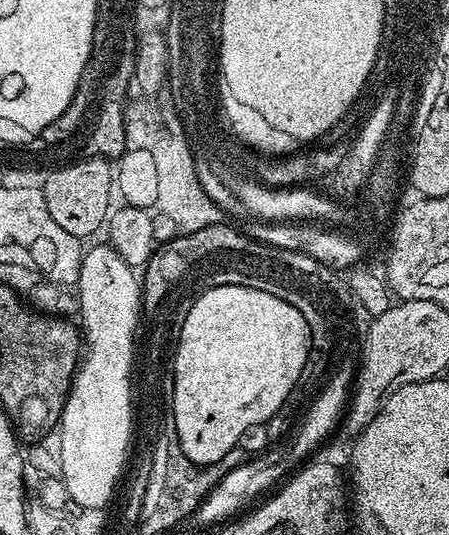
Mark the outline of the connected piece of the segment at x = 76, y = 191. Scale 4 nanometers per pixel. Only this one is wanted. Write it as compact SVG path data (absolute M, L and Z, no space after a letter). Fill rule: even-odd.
M85 157L82 160L82 163L70 162L60 174L53 172L52 178L43 186L47 209L51 217L55 217L55 225L78 237L95 234L97 226L106 222L111 211L109 191L111 195L115 187L114 172L105 159Z

